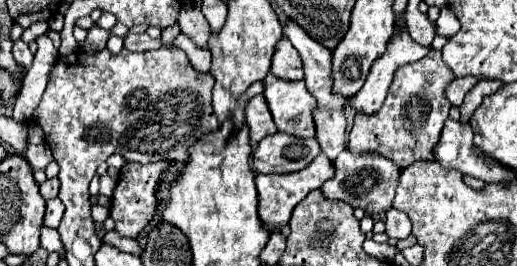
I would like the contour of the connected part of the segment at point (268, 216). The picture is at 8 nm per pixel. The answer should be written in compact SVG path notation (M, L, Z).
M319 153L315 161L311 161L305 169L297 173L287 173L287 175L257 175L257 191L259 191L259 215L263 215L263 223L267 223L269 231L279 231L281 225L289 223L291 211L299 201L305 199L305 195L313 189L319 189L327 179L335 175L333 163L327 159L327 155Z

